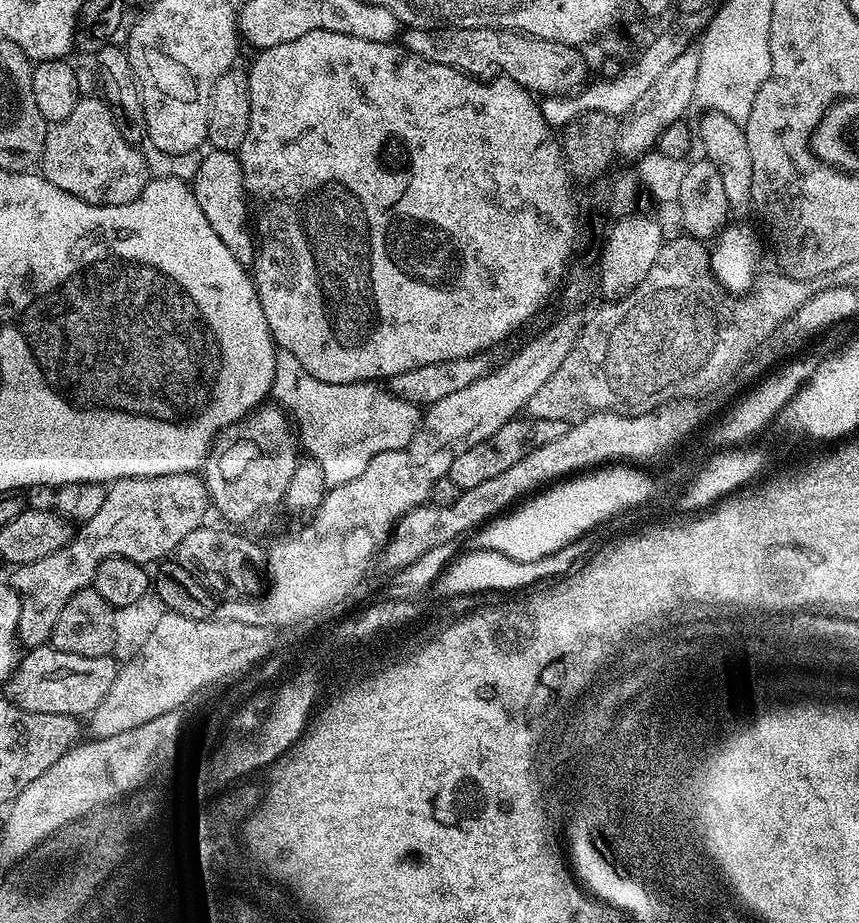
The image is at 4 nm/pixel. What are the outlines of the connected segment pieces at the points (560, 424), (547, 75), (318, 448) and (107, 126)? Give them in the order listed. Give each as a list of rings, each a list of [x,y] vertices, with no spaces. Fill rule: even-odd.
[[[517,418],[506,422],[506,426],[502,426],[502,430],[490,434],[490,438],[486,438],[482,442],[478,442],[478,446],[470,446],[470,450],[458,454],[458,458],[454,458],[454,462],[450,462],[450,470],[446,479],[454,482],[454,486],[459,488],[473,488],[479,486],[482,482],[487,482],[490,478],[495,478],[497,474],[502,474],[502,470],[510,470],[510,466],[514,466],[514,462],[522,462],[522,458],[526,458],[526,454],[530,454],[530,450],[538,450],[542,446],[546,446],[546,442],[554,442],[554,438],[559,438],[562,434],[566,434],[568,424],[563,420],[555,420],[554,418]]]
[[[408,28],[403,33],[402,44],[409,52],[418,54],[418,58],[426,58],[426,62],[438,62],[438,66],[450,66],[477,78],[505,76],[540,98],[563,98],[575,93],[589,79],[588,64],[580,48],[528,36],[511,28]]]
[[[281,348],[276,353],[271,399],[294,421],[303,451],[305,448],[305,453],[322,466],[329,488],[358,478],[370,458],[386,450],[405,448],[420,426],[422,412],[417,405],[407,404],[378,388],[374,382],[331,384],[316,380],[290,350]]]
[[[99,95],[85,96],[74,106],[74,110],[70,110],[68,117],[49,127],[44,147],[42,175],[45,180],[58,186],[58,190],[74,194],[74,198],[82,198],[82,202],[90,202],[94,206],[122,206],[134,202],[150,179],[148,164],[140,151],[137,145],[126,142],[126,138],[118,134],[118,126],[114,126],[114,118],[103,99]]]

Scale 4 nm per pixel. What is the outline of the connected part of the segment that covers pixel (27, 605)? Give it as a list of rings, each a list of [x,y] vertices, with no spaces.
[[[194,472],[161,476],[124,476],[121,480],[111,481],[107,489],[106,502],[102,502],[98,514],[94,514],[94,518],[83,521],[73,540],[62,546],[62,550],[54,550],[54,554],[46,554],[46,558],[38,558],[38,562],[33,564],[17,564],[11,569],[12,589],[20,596],[16,635],[25,649],[38,648],[51,641],[54,622],[58,622],[58,614],[62,614],[62,606],[66,606],[66,602],[74,598],[78,590],[92,587],[96,568],[102,562],[106,562],[106,558],[121,556],[145,566],[152,566],[155,560],[160,562],[171,557],[182,542],[182,538],[186,538],[186,534],[196,532],[205,523],[204,515],[210,512],[208,488],[203,479]]]

